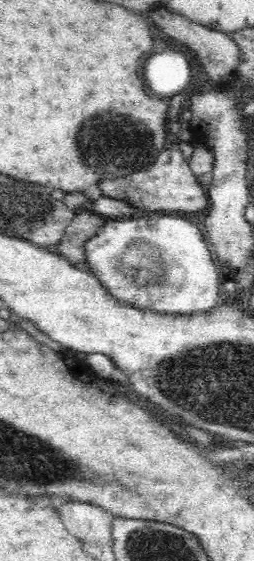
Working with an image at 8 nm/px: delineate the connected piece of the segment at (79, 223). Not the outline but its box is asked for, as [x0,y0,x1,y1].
[58,211,108,264]

